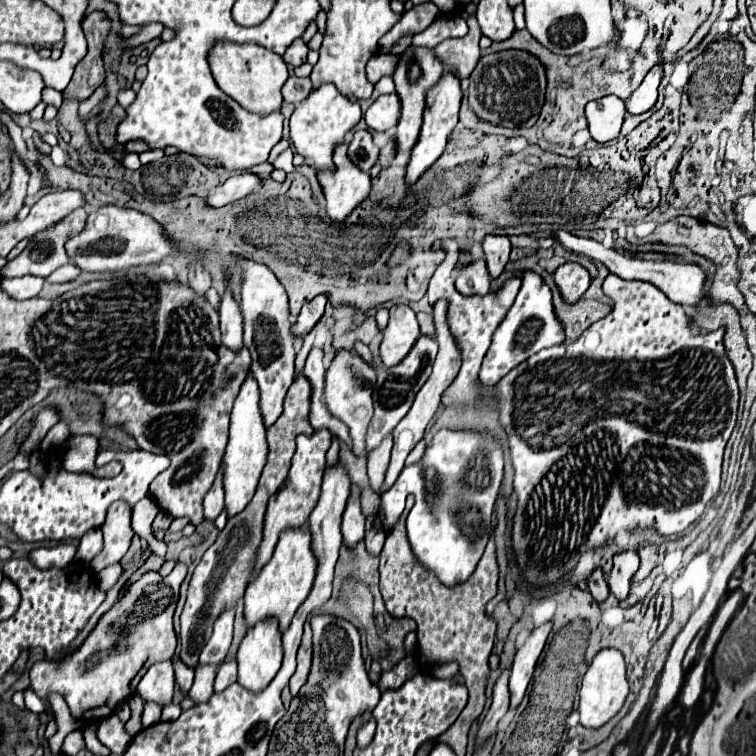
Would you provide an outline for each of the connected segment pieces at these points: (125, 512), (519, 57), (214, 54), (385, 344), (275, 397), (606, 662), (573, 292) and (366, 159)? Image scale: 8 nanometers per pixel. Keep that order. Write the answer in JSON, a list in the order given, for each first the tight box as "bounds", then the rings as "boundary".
[{"bounds":[92,501,135,572],"boundary":[[[123,501],[114,502],[108,509],[104,526],[104,548],[92,558],[92,568],[100,572],[110,564],[118,564],[128,552],[130,542],[135,534],[131,527],[132,510]]]},{"bounds":[470,50,546,130],"boundary":[[[506,50],[488,54],[470,76],[470,106],[480,120],[508,126],[512,130],[530,128],[540,116],[546,94],[546,74],[542,64],[528,52]]]},{"bounds":[208,42,288,114],"boundary":[[[216,42],[212,50],[208,52],[208,64],[210,72],[216,80],[216,84],[242,108],[256,112],[256,114],[270,114],[274,110],[280,110],[282,106],[282,94],[280,88],[288,80],[288,66],[286,62],[274,54],[272,50],[266,50],[258,44],[234,44],[234,42]]]},{"bounds":[380,306,420,368],"boundary":[[[394,306],[390,308],[390,322],[384,330],[384,340],[380,344],[380,358],[386,368],[392,368],[400,364],[410,348],[414,346],[414,340],[420,336],[420,326],[416,320],[416,314],[408,306]]]},{"bounds":[238,258,294,428],"boundary":[[[238,258],[242,266],[244,282],[242,282],[242,316],[244,316],[244,344],[252,356],[252,376],[258,380],[260,390],[260,408],[262,420],[266,428],[278,420],[282,414],[282,404],[286,390],[294,382],[294,336],[290,332],[288,322],[288,296],[284,286],[276,280],[276,276],[264,266],[252,260]]]},{"bounds":[578,648,628,728],"boundary":[[[606,648],[606,650],[600,650],[596,654],[596,658],[592,660],[588,672],[584,674],[582,678],[582,686],[578,690],[578,696],[580,696],[580,702],[578,702],[578,712],[580,712],[580,724],[584,728],[600,728],[604,726],[610,718],[614,718],[626,696],[628,696],[628,680],[626,680],[626,662],[624,662],[624,656],[614,650],[614,648]]]},{"bounds":[554,264,590,304],"boundary":[[[564,264],[554,272],[554,282],[566,304],[574,304],[590,286],[590,274],[580,264]]]},{"bounds":[348,130,378,172],"boundary":[[[368,130],[354,132],[348,156],[364,172],[368,172],[374,166],[374,162],[378,160],[378,146],[372,142],[372,134]]]}]

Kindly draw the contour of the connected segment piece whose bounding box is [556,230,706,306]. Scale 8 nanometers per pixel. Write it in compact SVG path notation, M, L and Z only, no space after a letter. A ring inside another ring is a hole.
M556 232L556 240L564 246L564 248L570 248L578 254L586 254L590 256L592 260L598 260L602 262L610 272L614 272L616 276L622 276L626 280L646 280L650 284L654 284L656 288L660 288L672 302L676 304L688 304L688 306L694 306L702 300L702 292L704 292L704 270L698 268L696 264L676 264L676 262L664 262L664 256L662 254L656 254L656 252L648 252L648 254L636 254L636 258L630 258L630 256L624 256L622 252L616 252L612 248L604 248L600 242L592 240L592 238L578 238L570 232ZM638 258L644 258L644 260L638 260Z

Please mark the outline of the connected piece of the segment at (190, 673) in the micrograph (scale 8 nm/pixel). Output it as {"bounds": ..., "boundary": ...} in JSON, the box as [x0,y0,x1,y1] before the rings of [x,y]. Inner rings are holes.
{"bounds":[174,658,194,696],"boundary":[[[174,658],[174,672],[176,672],[176,680],[178,680],[178,686],[180,686],[180,692],[186,696],[190,686],[192,686],[192,680],[194,680],[194,670]]]}

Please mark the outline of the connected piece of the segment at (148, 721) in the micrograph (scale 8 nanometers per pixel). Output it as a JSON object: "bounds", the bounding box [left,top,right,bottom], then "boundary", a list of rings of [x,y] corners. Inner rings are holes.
{"bounds":[142,702,163,728],"boundary":[[[146,702],[142,713],[143,728],[156,724],[160,721],[163,706],[154,702]]]}

